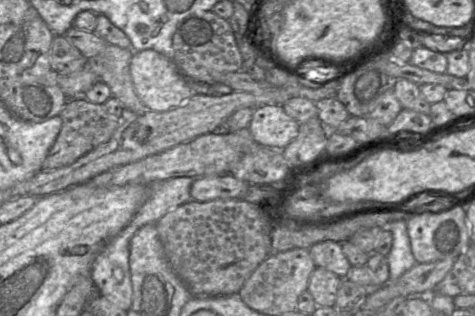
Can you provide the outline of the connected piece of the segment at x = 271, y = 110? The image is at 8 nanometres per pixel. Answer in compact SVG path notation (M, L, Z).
M266 105L255 109L248 129L260 145L282 151L297 137L299 126L282 105Z

